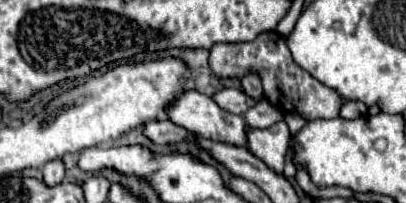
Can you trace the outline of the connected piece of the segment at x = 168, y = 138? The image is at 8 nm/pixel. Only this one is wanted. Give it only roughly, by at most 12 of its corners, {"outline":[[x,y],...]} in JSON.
{"outline":[[149,121],[145,135],[155,143],[187,139],[187,129],[167,121]]}

